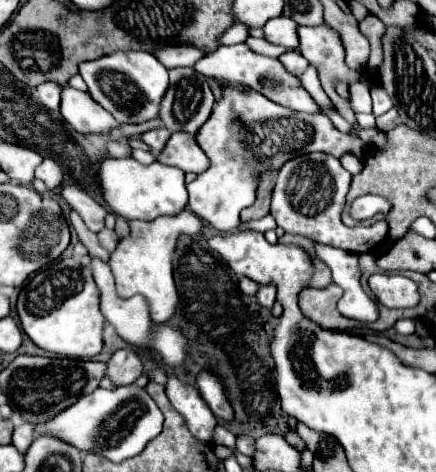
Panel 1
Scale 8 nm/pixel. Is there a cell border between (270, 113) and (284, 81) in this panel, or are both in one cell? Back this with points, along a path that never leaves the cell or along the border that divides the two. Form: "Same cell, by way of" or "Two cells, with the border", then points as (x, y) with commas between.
Two cells, with the border (223, 82), (251, 89), (272, 100), (275, 104), (280, 104), (282, 107), (290, 108), (295, 112), (307, 114), (323, 113), (337, 130), (348, 134)

